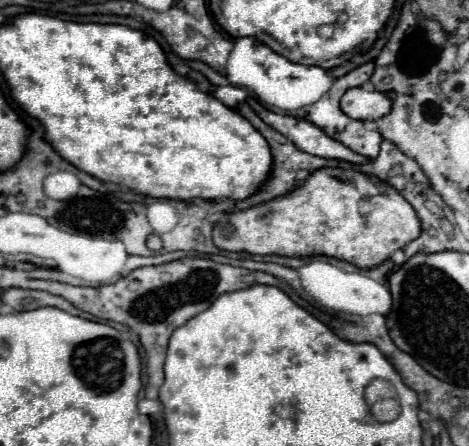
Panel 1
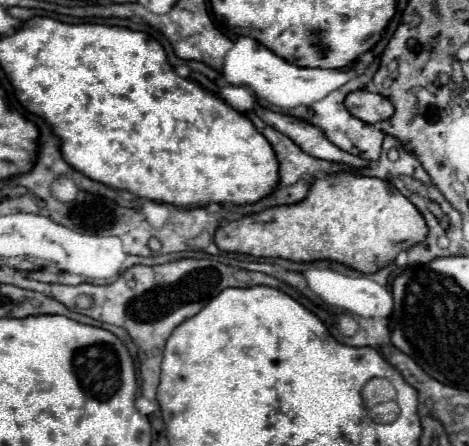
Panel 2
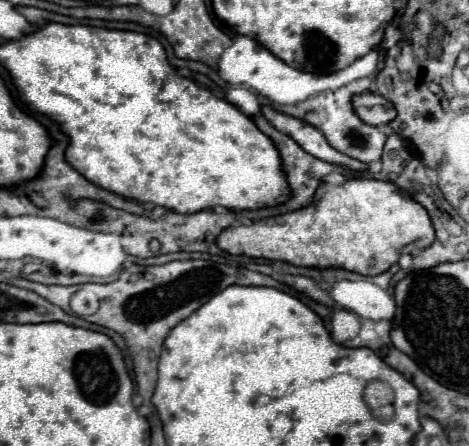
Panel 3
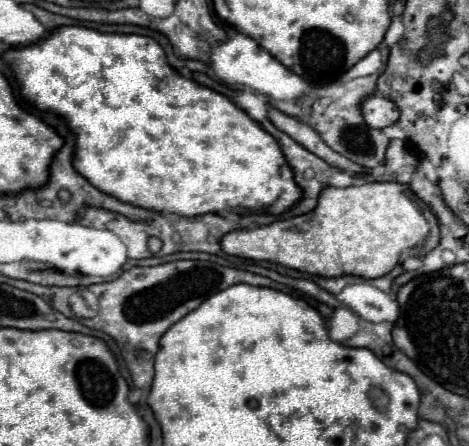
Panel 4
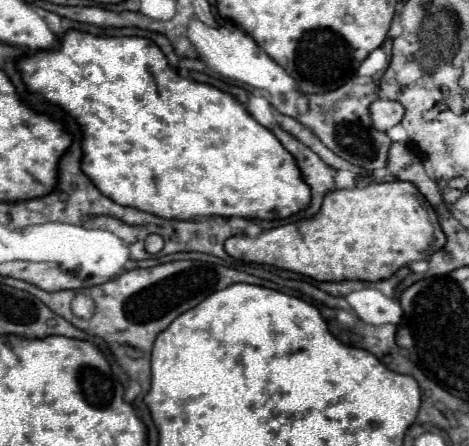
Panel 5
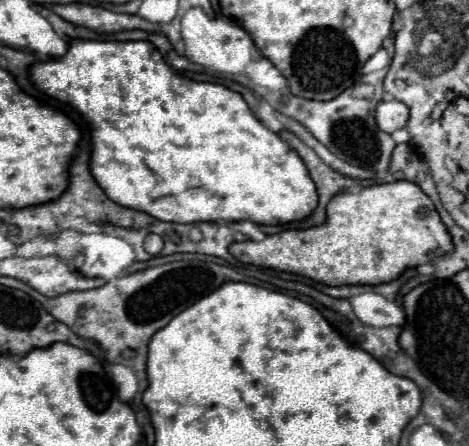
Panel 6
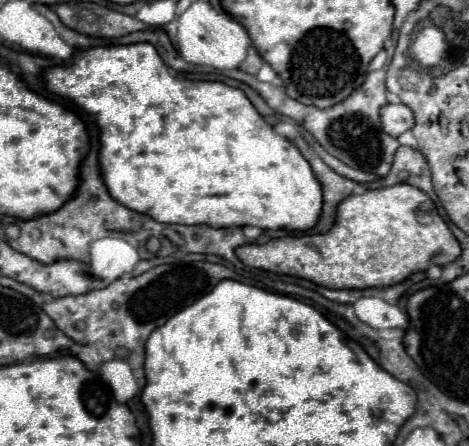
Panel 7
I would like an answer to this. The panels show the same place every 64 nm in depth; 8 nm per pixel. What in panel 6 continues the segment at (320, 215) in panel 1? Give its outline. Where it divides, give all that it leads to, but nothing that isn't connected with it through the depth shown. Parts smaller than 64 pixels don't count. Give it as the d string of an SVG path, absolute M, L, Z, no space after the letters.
M398 180L392 184L374 184L362 188L360 192L340 192L326 206L326 222L312 228L290 228L278 234L266 236L262 242L232 242L230 254L244 264L266 266L274 270L294 272L298 276L312 278L314 282L328 286L342 284L384 284L398 278L406 268L414 268L418 264L434 262L438 256L452 250L452 238L442 224L432 200L414 184L406 180Z

